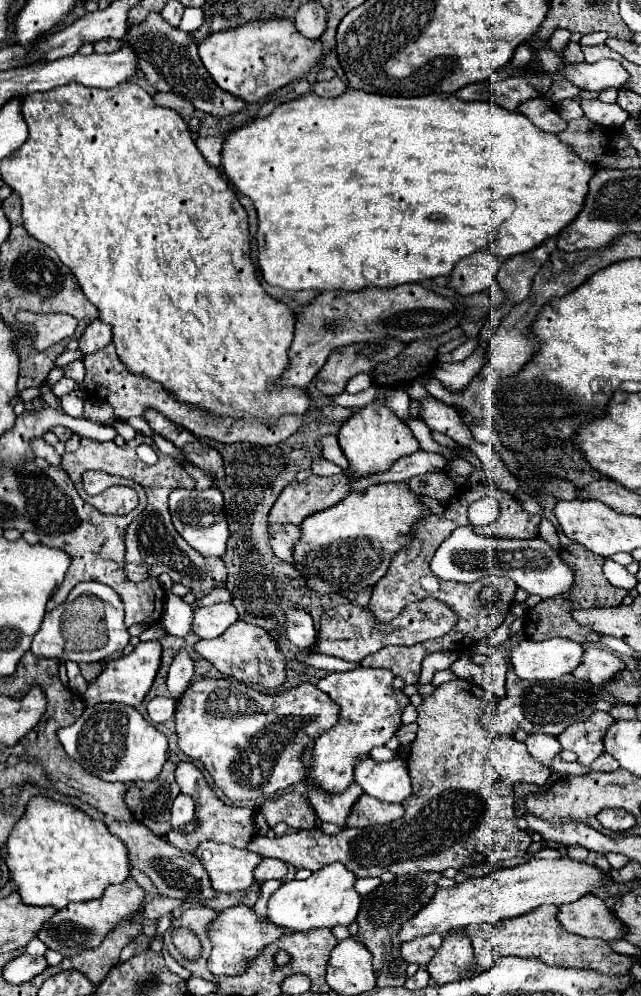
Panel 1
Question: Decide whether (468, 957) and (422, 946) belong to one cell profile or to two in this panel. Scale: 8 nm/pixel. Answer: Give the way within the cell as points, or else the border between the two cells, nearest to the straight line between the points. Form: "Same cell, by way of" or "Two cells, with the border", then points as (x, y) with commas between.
Two cells, with the border (425, 968), (426, 964), (431, 960), (431, 957), (434, 957), (436, 950), (438, 950), (438, 948), (442, 945), (443, 935)

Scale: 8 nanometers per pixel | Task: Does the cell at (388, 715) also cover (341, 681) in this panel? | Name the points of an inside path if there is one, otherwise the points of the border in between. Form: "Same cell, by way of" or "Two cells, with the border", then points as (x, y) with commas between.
Same cell, by way of (382, 705), (372, 687), (361, 688)

